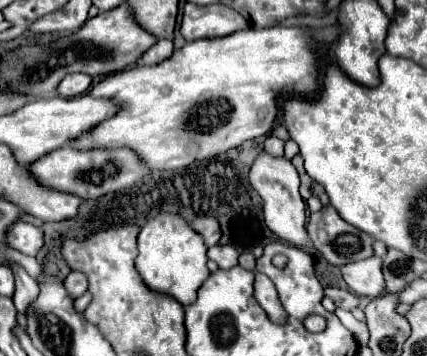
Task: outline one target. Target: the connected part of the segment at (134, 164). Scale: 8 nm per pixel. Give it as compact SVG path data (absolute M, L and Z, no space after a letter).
M63 146L57 152L49 152L47 156L31 164L29 170L41 184L75 194L79 198L99 198L109 192L131 188L131 184L139 182L147 174L147 166L143 164L143 160L129 148L77 150L71 146Z

